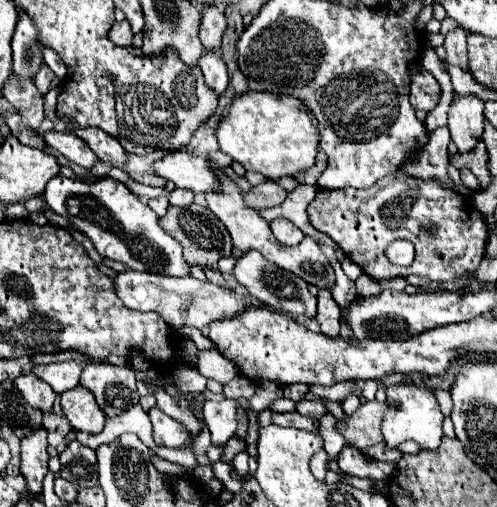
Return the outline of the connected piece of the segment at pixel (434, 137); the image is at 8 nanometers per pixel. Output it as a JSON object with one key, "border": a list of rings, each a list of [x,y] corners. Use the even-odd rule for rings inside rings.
{"border":[[[448,128],[434,130],[422,154],[408,162],[404,166],[404,172],[420,180],[438,180],[438,184],[442,184],[444,188],[456,190],[452,178],[448,176],[448,144],[450,144]]]}

